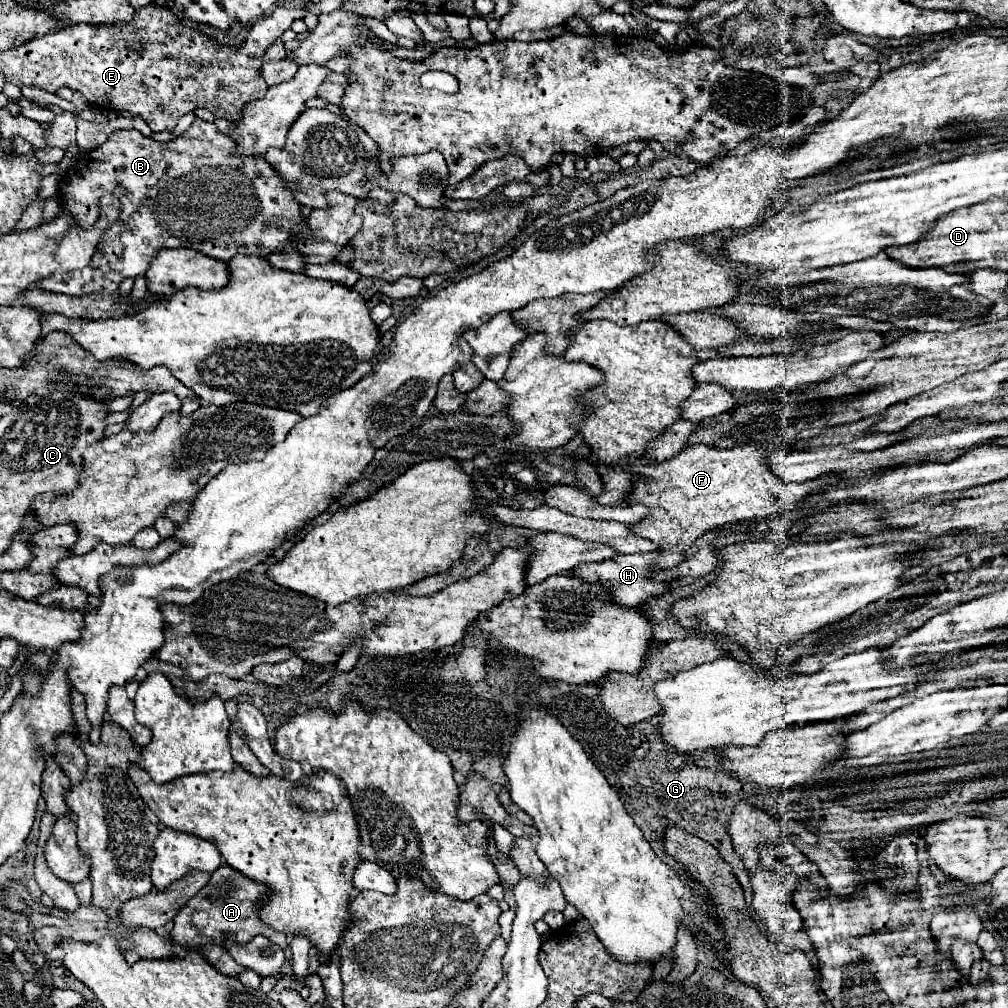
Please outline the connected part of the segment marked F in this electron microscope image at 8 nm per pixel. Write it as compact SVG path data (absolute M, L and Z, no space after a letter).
M704 444L688 446L684 452L676 454L664 462L638 460L628 468L638 478L632 484L632 492L626 504L644 504L648 508L662 508L666 520L656 520L656 512L644 516L640 524L632 524L632 532L640 538L650 540L662 552L660 560L652 564L658 570L674 568L684 560L684 550L694 544L704 532L730 524L730 522L752 522L762 520L770 514L780 514L786 510L798 510L804 496L840 482L838 476L828 476L804 482L804 484L784 484L774 476L766 462L764 452L756 446L736 446L730 450L716 450Z

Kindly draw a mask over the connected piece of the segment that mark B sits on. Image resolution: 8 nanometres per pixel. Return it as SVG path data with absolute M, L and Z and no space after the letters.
M196 118L182 136L170 142L156 142L142 136L138 130L112 132L102 146L86 152L84 158L80 156L80 160L76 160L76 164L58 178L60 188L56 200L62 212L70 214L82 230L94 226L94 216L100 214L100 198L106 194L114 194L120 200L120 216L104 230L88 266L76 272L56 272L38 286L42 290L68 296L114 294L124 278L142 276L162 246L192 248L210 258L228 262L236 254L266 256L286 246L288 240L292 242L294 236L306 236L308 228L300 214L300 204L292 200L292 192L288 192L286 184L270 164L262 156L236 156L232 154L232 148L234 142L226 134L218 132L212 122L204 122L200 118Z

